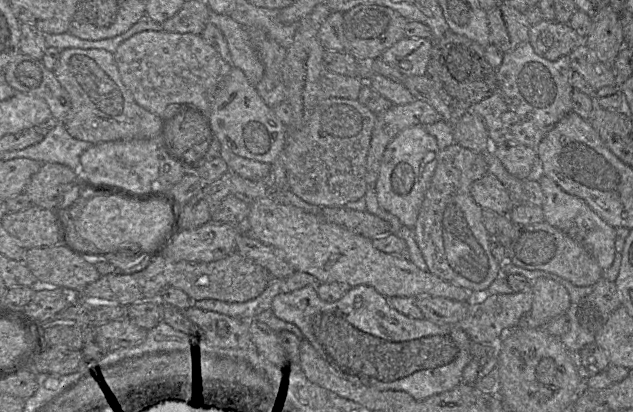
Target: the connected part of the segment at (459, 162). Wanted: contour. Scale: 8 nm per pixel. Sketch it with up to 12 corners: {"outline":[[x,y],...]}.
{"outline":[[440,150],[413,227],[427,271],[486,294],[502,274],[470,191],[483,153]]}

